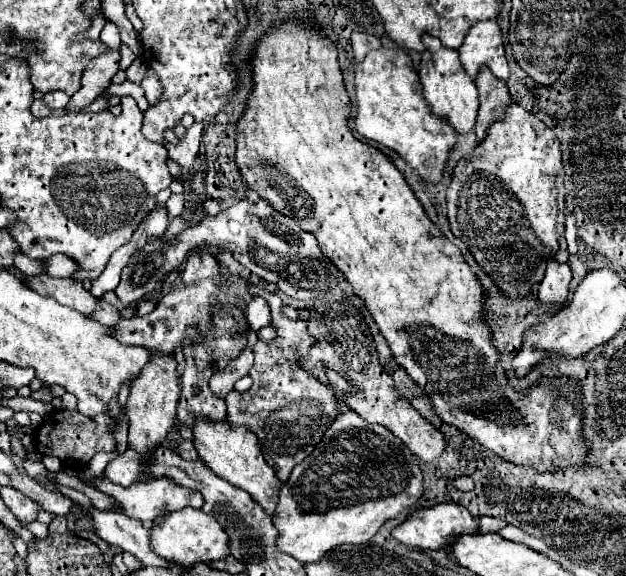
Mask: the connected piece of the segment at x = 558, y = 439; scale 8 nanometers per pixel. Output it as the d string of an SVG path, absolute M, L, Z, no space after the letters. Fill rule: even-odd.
M290 17L290 19L282 19L282 21L268 27L268 31L258 39L248 65L250 65L250 71L252 71L252 91L250 91L250 95L246 99L246 109L244 109L242 117L236 123L236 165L240 169L242 179L248 183L248 187L252 191L256 191L276 211L280 211L286 217L292 217L298 223L300 229L310 231L310 233L316 235L322 253L346 275L348 283L354 287L354 293L364 301L366 309L370 311L372 319L376 321L382 337L388 341L396 363L402 369L406 369L406 373L412 377L412 381L416 381L416 385L420 389L424 389L424 393L430 399L436 415L444 423L454 425L460 431L464 431L470 439L478 441L484 449L490 449L492 453L500 455L502 459L506 459L506 461L510 461L514 465L532 467L538 473L566 469L568 465L586 465L586 457L590 453L588 451L590 441L582 433L584 409L580 407L582 405L580 403L580 399L582 399L580 387L576 387L574 381L570 381L570 377L558 377L558 379L540 377L532 387L528 387L522 393L518 393L508 383L508 377L506 377L506 373L504 373L504 369L500 365L500 353L494 349L494 321L498 321L498 317L494 313L490 313L490 309L486 307L488 293L484 291L480 279L476 277L476 273L466 263L462 251L430 221L424 207L416 199L414 191L410 189L410 185L406 183L402 173L394 167L394 163L382 151L378 151L372 145L366 145L366 143L358 141L350 133L350 127L348 127L350 99L348 99L348 93L346 93L344 83L342 83L342 73L338 69L338 49L336 49L336 45L332 41L328 41L328 37L322 37L322 33L316 33L314 29L310 29L310 25L306 27L304 19Z

